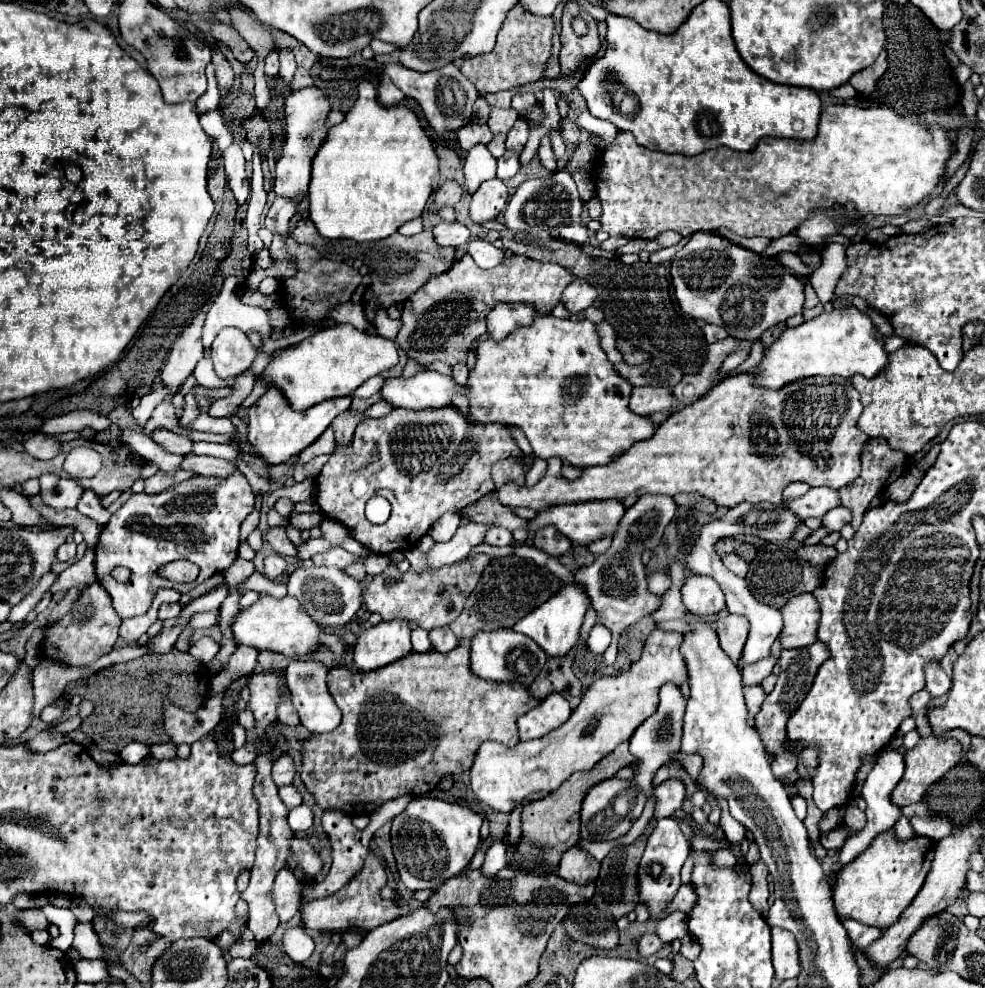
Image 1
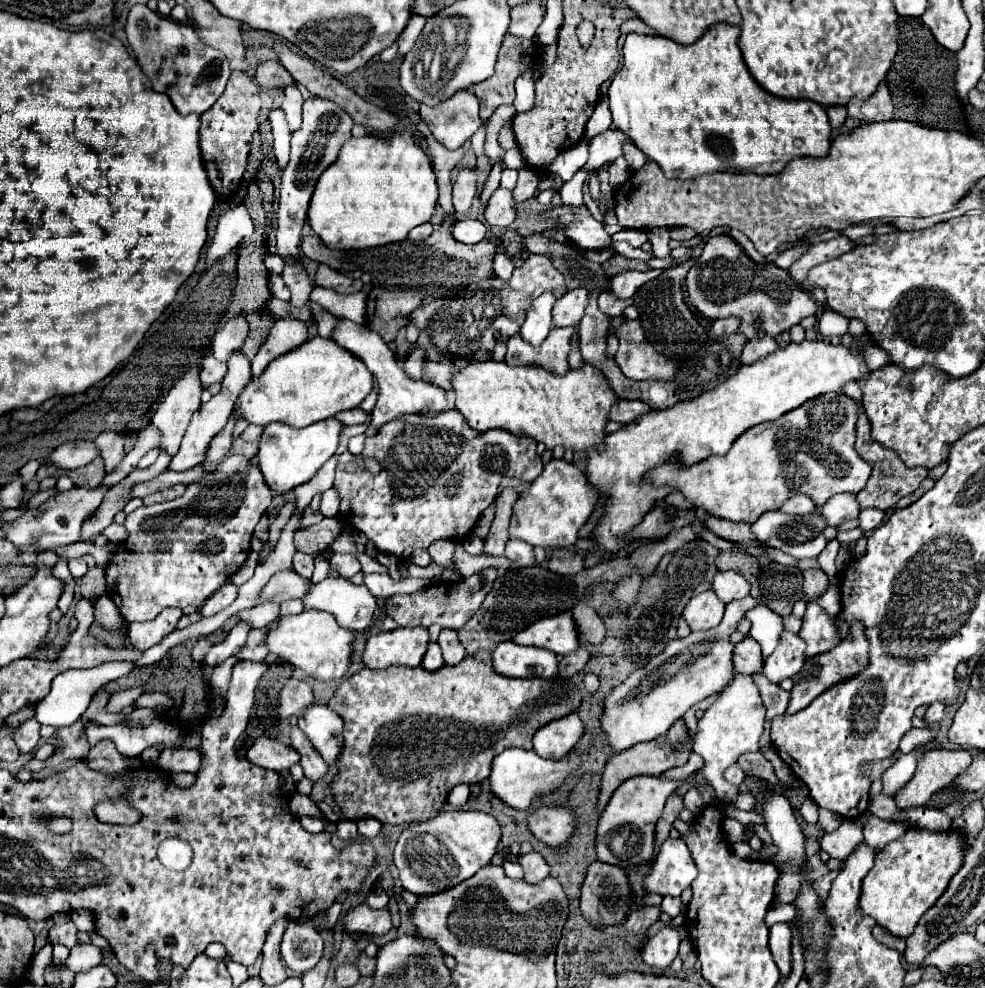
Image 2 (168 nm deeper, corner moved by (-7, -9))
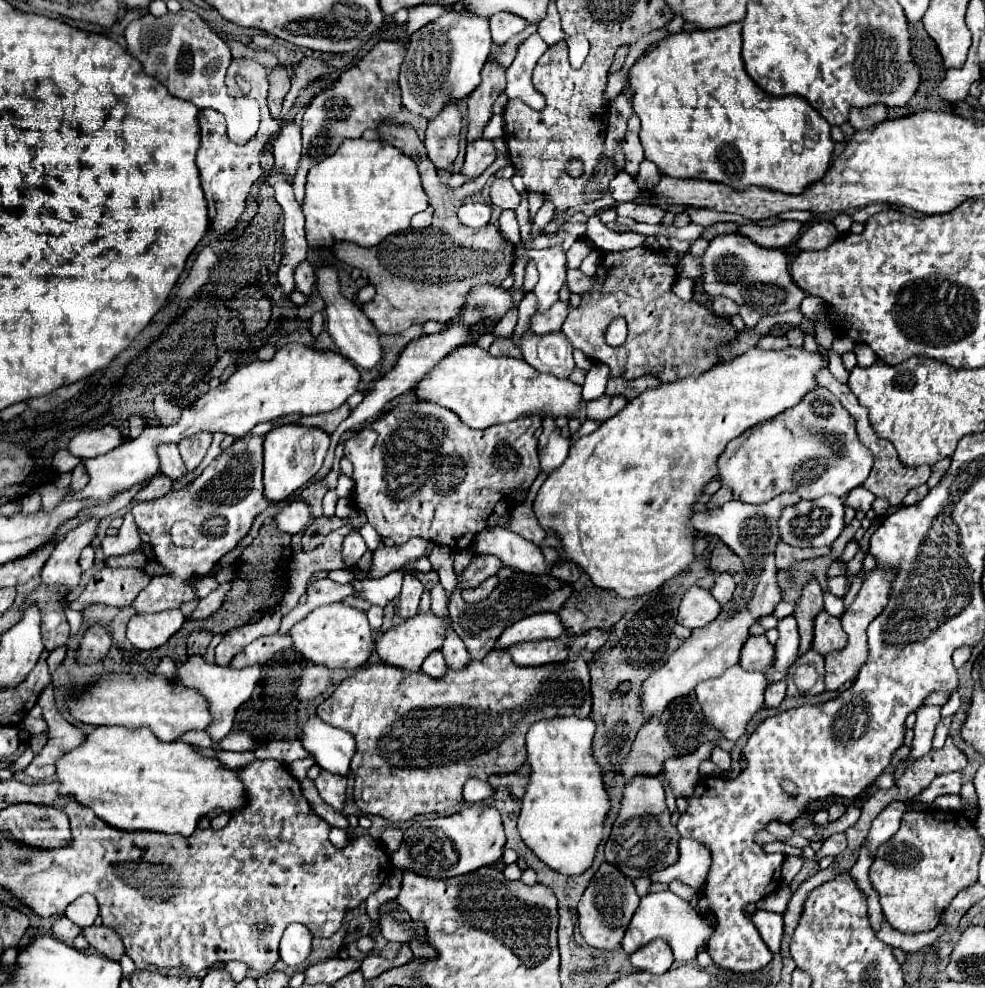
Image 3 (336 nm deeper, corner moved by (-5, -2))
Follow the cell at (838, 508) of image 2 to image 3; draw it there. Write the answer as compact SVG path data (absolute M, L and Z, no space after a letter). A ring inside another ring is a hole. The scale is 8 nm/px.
M855 487L847 497L845 497L845 505L853 507L855 511L869 511L871 505L875 501L875 495L871 491L867 491L865 487Z

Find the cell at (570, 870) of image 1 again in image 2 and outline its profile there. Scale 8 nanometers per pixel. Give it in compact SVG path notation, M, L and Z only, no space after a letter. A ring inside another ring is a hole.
M591 862L585 868L585 880L581 884L581 912L593 926L611 926L619 922L631 908L631 888L625 870L605 862Z

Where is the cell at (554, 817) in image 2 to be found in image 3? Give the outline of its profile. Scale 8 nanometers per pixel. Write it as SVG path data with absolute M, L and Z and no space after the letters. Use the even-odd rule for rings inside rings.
M559 717L559 719L543 719L533 723L527 733L527 763L531 767L527 791L521 801L521 815L517 821L517 829L525 845L553 871L561 875L581 875L585 873L595 859L597 847L603 839L605 817L611 809L609 793L603 783L603 769L593 757L593 733L595 725L587 719L577 717Z

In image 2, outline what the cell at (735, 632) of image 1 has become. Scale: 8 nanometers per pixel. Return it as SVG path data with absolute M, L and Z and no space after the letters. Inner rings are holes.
M747 636L739 644L735 644L733 666L735 666L735 672L739 672L739 674L755 674L761 670L761 666L763 666L761 648L759 648L759 644L755 644L755 640L751 636Z

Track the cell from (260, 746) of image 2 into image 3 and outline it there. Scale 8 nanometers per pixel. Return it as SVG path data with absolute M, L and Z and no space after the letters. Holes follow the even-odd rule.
M299 739L295 741L271 741L255 751L257 759L275 759L281 765L289 765L297 759L311 757L311 753L301 745Z

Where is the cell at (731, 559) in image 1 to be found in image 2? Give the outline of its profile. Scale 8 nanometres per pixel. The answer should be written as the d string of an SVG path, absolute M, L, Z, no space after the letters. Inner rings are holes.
M725 570L725 572L717 572L717 574L715 574L713 590L715 590L715 594L719 594L719 598L721 598L725 604L729 604L731 600L749 596L751 584L749 584L739 572Z

